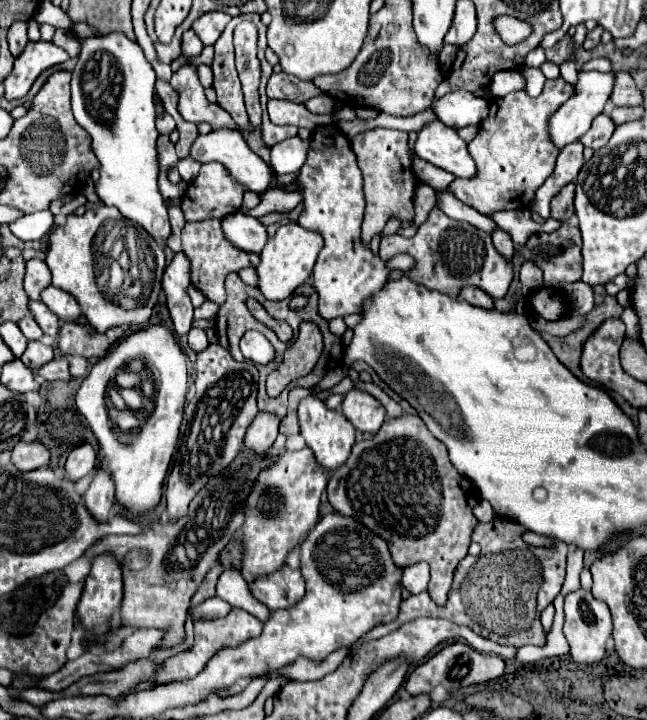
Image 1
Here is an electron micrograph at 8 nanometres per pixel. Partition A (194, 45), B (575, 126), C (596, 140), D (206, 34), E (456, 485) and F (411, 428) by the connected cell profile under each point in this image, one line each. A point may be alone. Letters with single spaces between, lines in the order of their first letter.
A
B
C
D
E F

